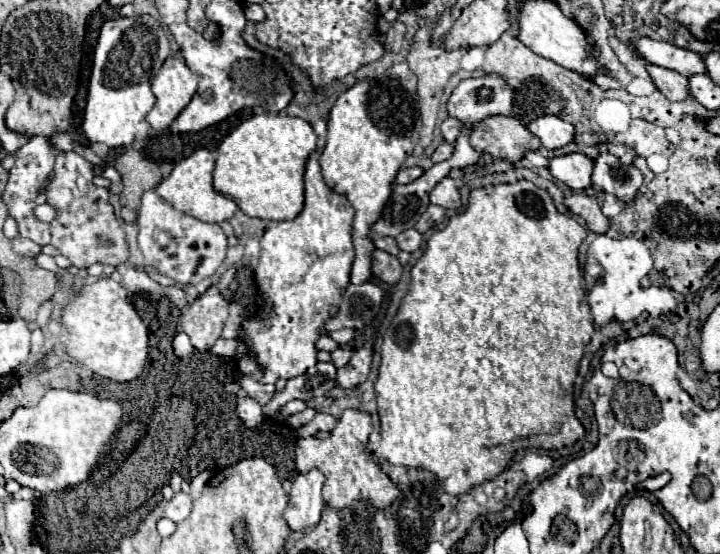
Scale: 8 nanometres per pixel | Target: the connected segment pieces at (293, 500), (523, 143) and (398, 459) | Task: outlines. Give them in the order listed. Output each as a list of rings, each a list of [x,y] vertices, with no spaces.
[[[311,470],[295,478],[289,504],[283,514],[287,526],[293,532],[301,532],[307,526],[315,526],[321,520],[323,482],[325,482],[325,476],[319,470]]]
[[[491,116],[475,126],[471,146],[477,152],[487,152],[493,158],[515,164],[529,150],[537,150],[541,142],[519,120],[511,116]]]
[[[519,180],[515,184],[499,184],[489,188],[471,190],[469,208],[461,214],[449,218],[449,224],[443,230],[433,232],[427,242],[423,256],[411,270],[411,290],[403,298],[397,316],[391,320],[381,348],[381,366],[377,378],[377,412],[381,420],[381,444],[375,450],[379,458],[395,466],[423,468],[435,474],[443,490],[451,496],[463,496],[473,486],[493,480],[499,472],[509,468],[517,450],[523,448],[563,448],[573,446],[583,434],[583,426],[575,416],[573,406],[573,380],[577,376],[585,346],[589,344],[595,326],[591,310],[587,304],[585,290],[581,286],[581,268],[577,260],[577,248],[587,236],[587,230],[571,216],[559,214],[551,196],[537,188],[533,182]]]

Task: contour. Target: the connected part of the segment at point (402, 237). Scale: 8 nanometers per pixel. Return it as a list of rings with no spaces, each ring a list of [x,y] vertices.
[[[413,228],[411,230],[405,230],[405,232],[401,232],[397,236],[397,244],[405,252],[415,252],[421,246],[421,242],[423,242],[423,236],[417,230],[413,230]]]

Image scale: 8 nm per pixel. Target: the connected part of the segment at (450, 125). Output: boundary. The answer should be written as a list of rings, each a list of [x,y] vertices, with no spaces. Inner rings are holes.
[[[447,118],[447,120],[443,120],[443,124],[441,124],[441,136],[443,136],[445,142],[449,142],[449,144],[455,142],[455,138],[459,136],[459,130],[461,130],[461,122],[455,120],[455,118]]]

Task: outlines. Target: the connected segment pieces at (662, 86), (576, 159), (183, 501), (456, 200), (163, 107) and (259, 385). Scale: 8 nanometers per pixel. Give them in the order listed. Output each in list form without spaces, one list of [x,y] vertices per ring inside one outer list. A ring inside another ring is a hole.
[[[647,64],[647,72],[665,98],[685,100],[685,98],[691,96],[689,88],[687,88],[687,78],[681,76],[679,72],[667,70],[667,68],[661,68],[661,66],[655,66],[655,64]]]
[[[583,154],[557,156],[549,162],[549,172],[555,180],[567,184],[571,190],[587,190],[591,186],[593,160]]]
[[[179,492],[179,494],[173,496],[173,500],[169,500],[165,514],[167,514],[167,518],[171,518],[173,522],[181,522],[181,520],[185,520],[185,518],[191,514],[191,508],[193,508],[191,496],[185,494],[185,492]]]
[[[443,178],[443,180],[431,190],[429,196],[431,196],[431,204],[443,206],[443,208],[447,208],[447,210],[461,208],[461,196],[459,196],[459,190],[457,190],[453,178]]]
[[[169,56],[155,76],[151,90],[157,102],[147,114],[147,122],[153,130],[167,130],[179,112],[183,112],[183,108],[191,102],[197,90],[197,76],[183,60]]]
[[[245,376],[239,384],[241,384],[241,388],[245,388],[247,394],[249,394],[253,400],[257,400],[261,406],[265,406],[265,404],[273,398],[273,394],[275,394],[275,386],[273,386],[273,384],[263,384],[263,382],[257,382],[257,380],[249,378],[249,376]]]

